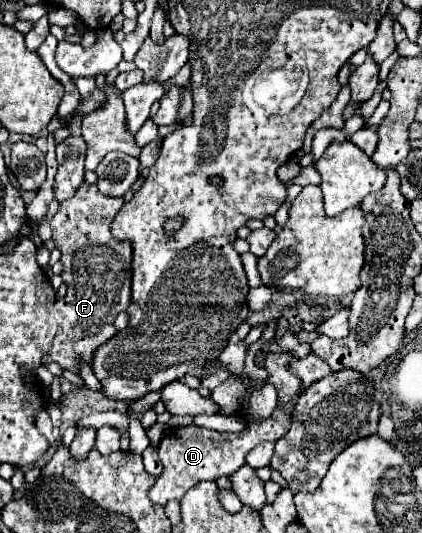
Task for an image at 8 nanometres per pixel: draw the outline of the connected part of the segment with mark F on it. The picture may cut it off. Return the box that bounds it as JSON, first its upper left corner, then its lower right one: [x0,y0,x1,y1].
[51,184,131,374]

